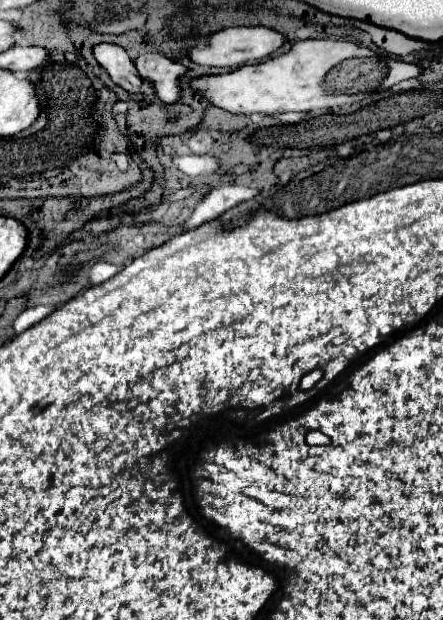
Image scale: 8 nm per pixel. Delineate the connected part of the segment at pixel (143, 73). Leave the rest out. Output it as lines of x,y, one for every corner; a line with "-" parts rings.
137,56
135,68
141,78
153,84
153,94
161,102
173,104
175,100
179,100
179,76
187,70
183,64
177,64
165,56

